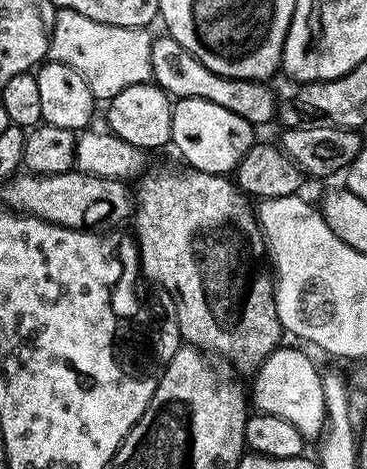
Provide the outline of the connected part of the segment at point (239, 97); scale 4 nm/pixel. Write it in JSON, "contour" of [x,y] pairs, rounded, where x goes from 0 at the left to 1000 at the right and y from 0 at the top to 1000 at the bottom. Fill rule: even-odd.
{"contour":[[[455,68],[417,79],[409,102],[409,136],[414,139],[414,164],[422,181],[433,183],[471,211],[548,209],[572,213],[583,222],[605,222],[627,239],[659,247],[689,264],[730,260],[749,254],[757,243],[757,209],[741,203],[741,192],[717,173],[659,171],[657,166],[619,166],[594,162],[594,154],[572,154],[550,128],[518,119],[485,85],[474,85]]]}

